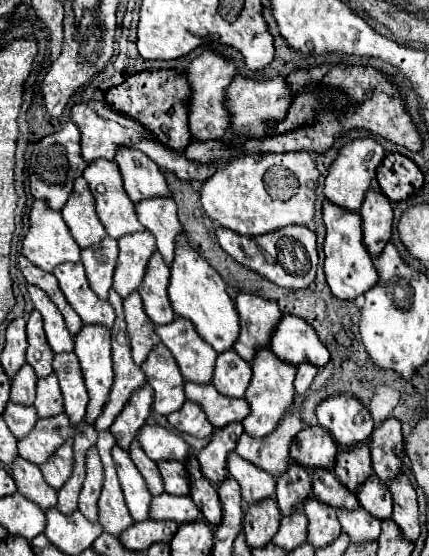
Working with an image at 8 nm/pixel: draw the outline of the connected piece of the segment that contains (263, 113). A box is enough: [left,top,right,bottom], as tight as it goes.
[227,75,291,137]

